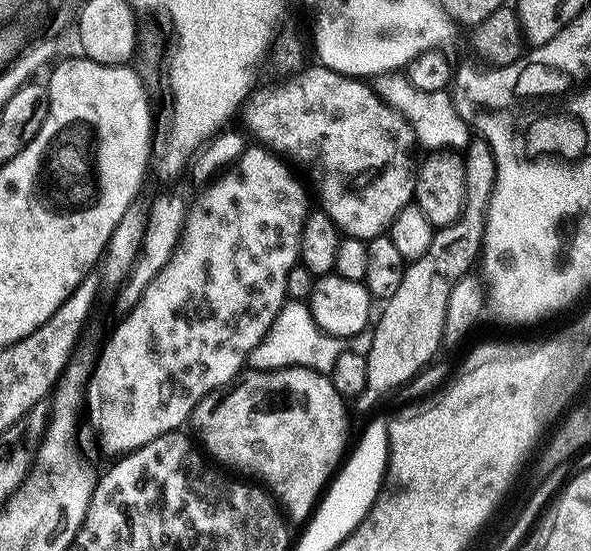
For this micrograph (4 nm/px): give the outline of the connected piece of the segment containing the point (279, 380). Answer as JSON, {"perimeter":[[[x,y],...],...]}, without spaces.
{"perimeter":[[[298,367],[251,371],[240,376],[226,392],[214,389],[201,398],[199,405],[191,412],[189,425],[195,428],[194,436],[201,442],[202,448],[220,466],[228,465],[223,467],[236,469],[231,471],[262,483],[274,494],[282,512],[292,522],[303,523],[315,512],[324,490],[344,460],[349,442],[343,434],[347,419],[347,409],[343,405],[346,405],[345,398],[335,390],[326,372]]]}

